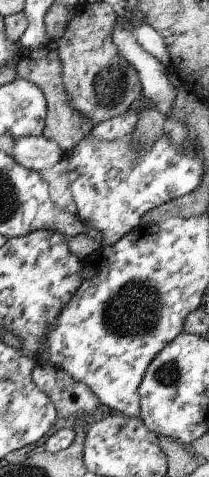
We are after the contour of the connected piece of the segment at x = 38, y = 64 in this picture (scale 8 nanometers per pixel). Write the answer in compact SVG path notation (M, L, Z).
M44 46L38 51L25 53L17 63L17 75L20 80L28 80L37 85L44 94L47 101L47 116L42 135L49 140L54 140L63 152L75 148L79 142L90 134L95 126L88 117L76 114L67 96L63 84L62 66L59 60L59 51L56 46Z

